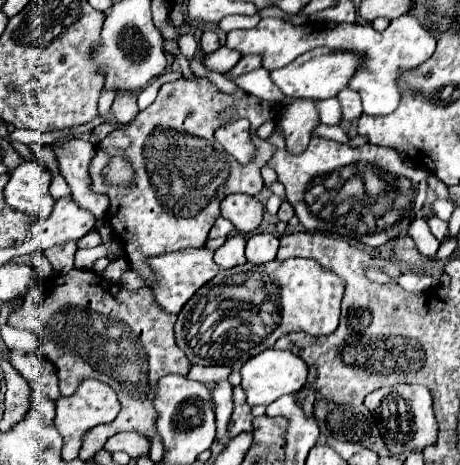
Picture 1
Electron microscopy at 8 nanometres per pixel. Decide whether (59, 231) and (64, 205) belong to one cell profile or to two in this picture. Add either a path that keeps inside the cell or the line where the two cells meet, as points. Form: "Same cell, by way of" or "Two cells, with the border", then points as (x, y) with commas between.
Same cell, by way of (59, 216)

